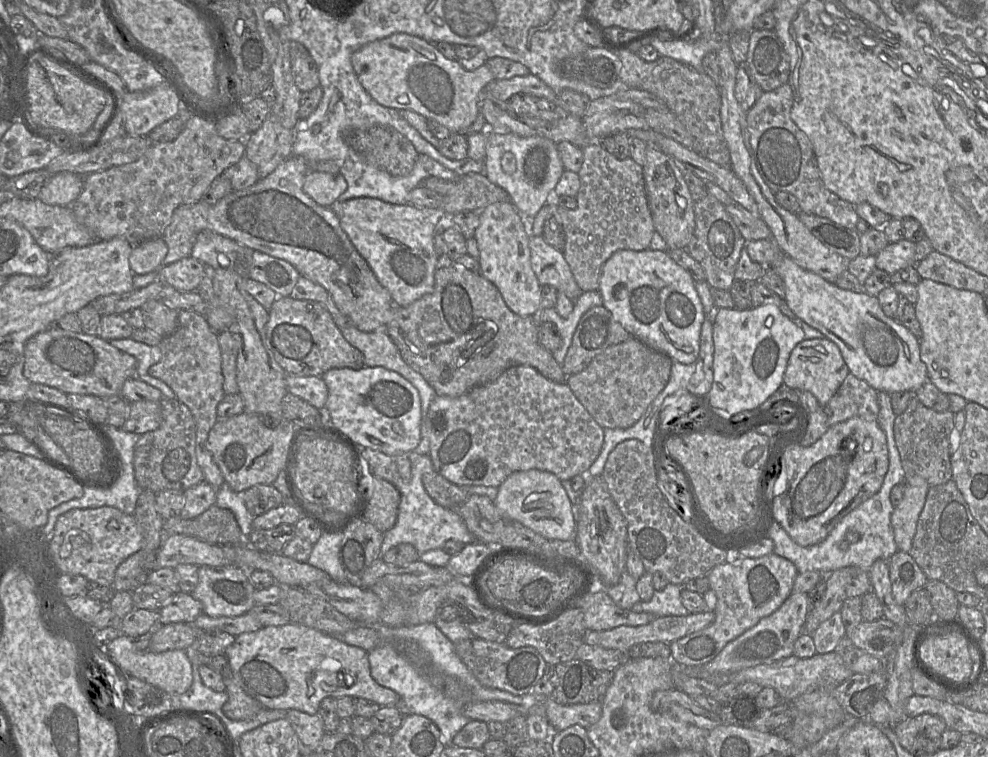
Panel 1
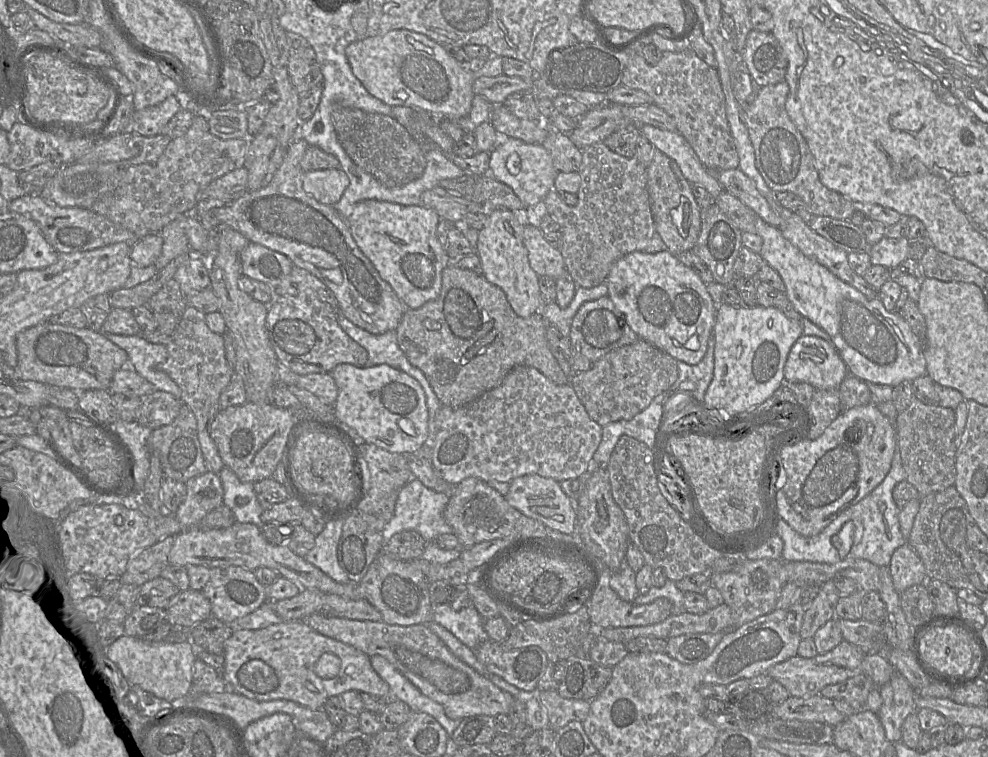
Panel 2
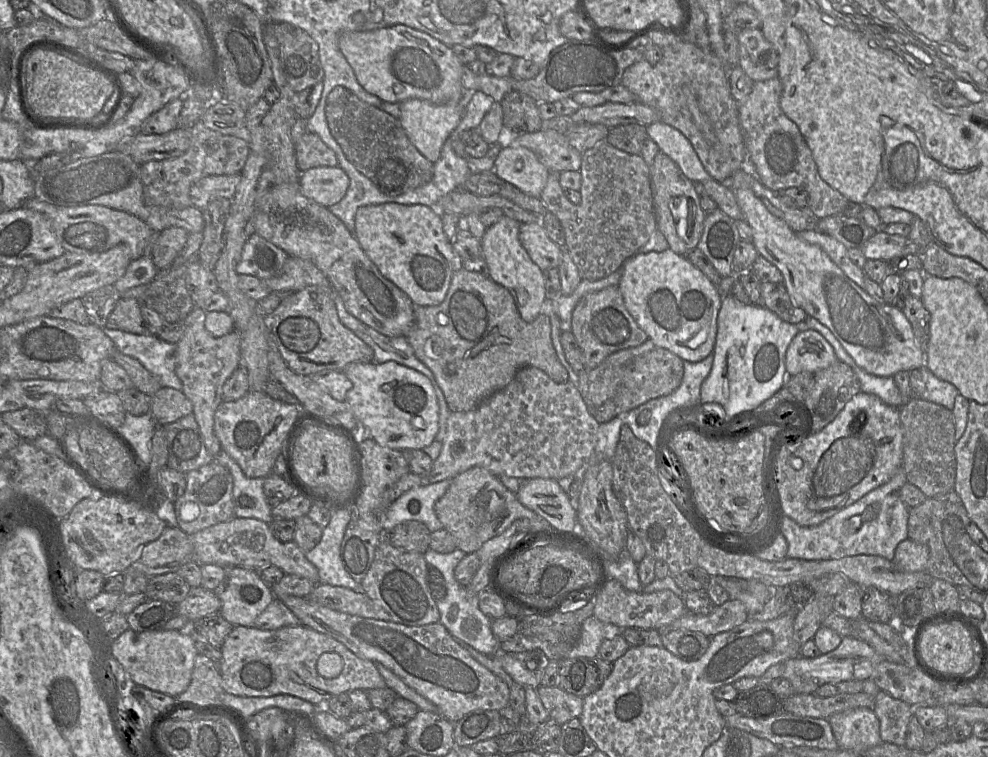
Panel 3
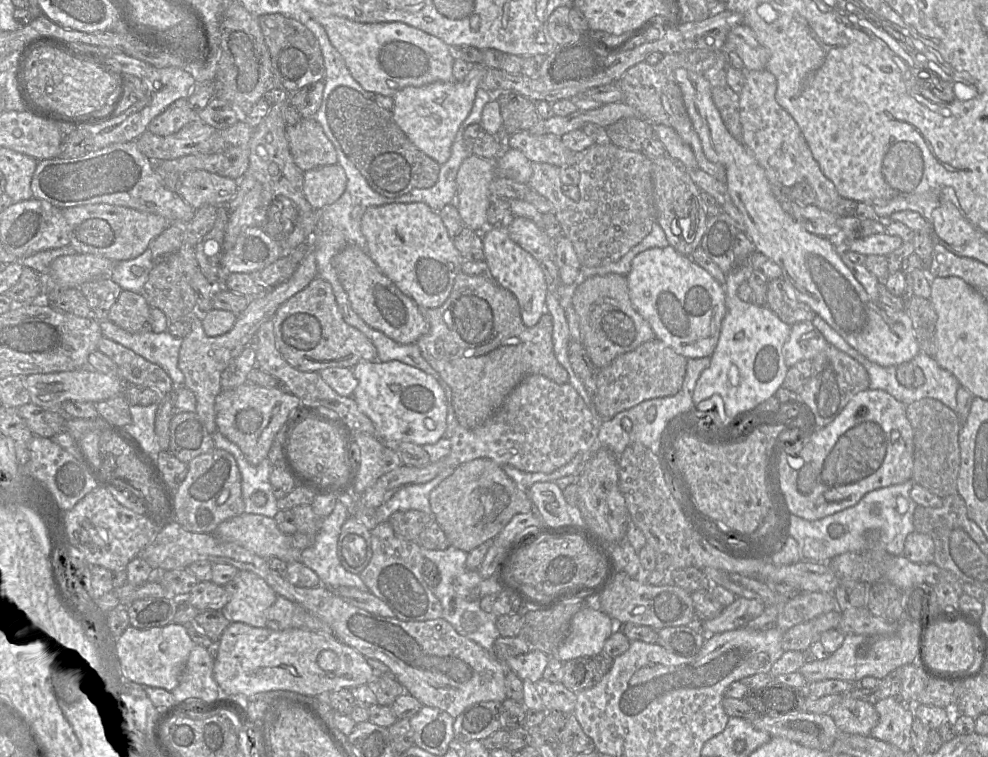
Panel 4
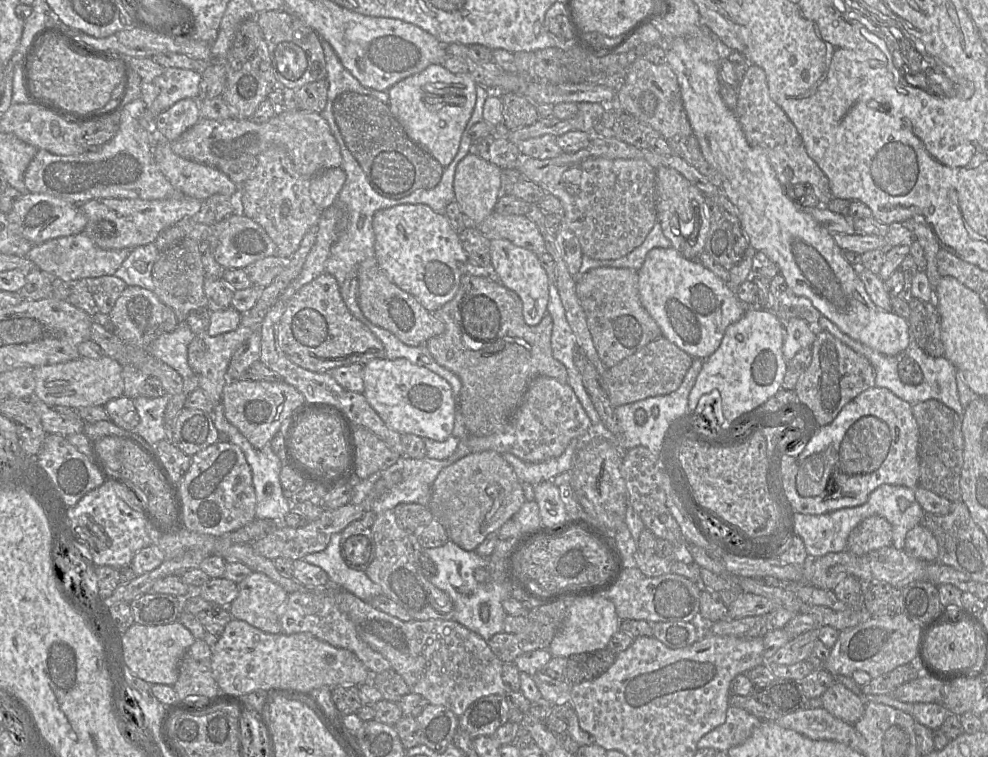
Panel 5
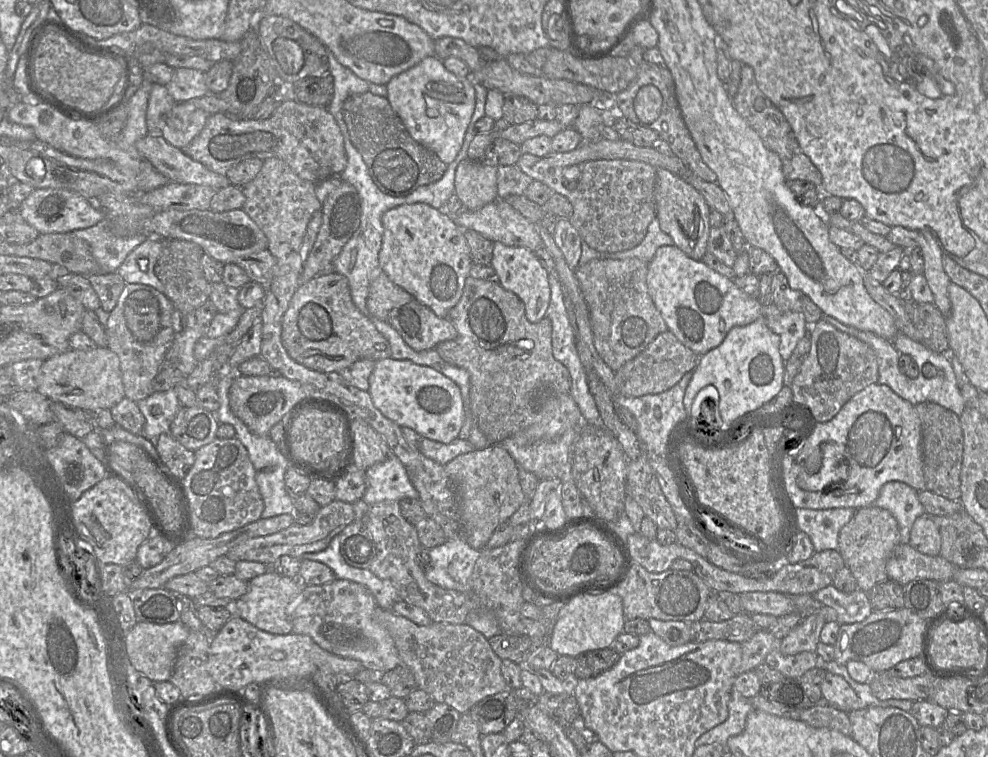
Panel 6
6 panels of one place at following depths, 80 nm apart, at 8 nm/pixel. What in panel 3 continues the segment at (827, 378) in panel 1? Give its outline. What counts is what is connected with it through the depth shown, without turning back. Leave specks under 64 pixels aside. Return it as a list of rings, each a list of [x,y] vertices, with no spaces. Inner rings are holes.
[[[812,329],[800,330],[791,340],[785,354],[787,376],[800,372],[823,370],[838,360],[827,340]]]

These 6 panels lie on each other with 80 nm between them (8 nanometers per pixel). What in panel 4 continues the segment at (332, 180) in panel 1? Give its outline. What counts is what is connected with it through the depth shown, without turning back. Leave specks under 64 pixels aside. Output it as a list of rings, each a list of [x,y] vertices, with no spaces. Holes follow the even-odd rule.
[[[339,164],[326,165],[304,172],[304,195],[317,210],[334,203],[344,193],[346,173]]]

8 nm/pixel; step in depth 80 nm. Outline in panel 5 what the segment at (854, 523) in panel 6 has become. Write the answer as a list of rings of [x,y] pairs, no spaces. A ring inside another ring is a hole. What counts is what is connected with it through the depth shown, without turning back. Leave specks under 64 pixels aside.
[[[874,515],[861,521],[849,534],[846,550],[856,555],[892,545],[892,526],[882,516]]]

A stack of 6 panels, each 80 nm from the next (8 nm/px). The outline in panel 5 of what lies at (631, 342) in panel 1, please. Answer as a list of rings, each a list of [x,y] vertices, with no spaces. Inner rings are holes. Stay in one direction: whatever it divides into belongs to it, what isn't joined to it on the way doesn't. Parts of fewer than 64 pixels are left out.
[[[658,337],[617,365],[606,369],[605,373],[601,375],[610,403],[616,408],[675,391],[680,386],[692,360],[693,358],[689,354],[667,338]]]

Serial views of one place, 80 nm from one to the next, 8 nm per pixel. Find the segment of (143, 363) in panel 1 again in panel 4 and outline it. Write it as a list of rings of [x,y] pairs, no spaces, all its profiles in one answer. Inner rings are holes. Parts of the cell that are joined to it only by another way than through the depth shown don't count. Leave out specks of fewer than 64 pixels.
[[[109,320],[100,322],[103,336],[121,344],[146,360],[161,366],[170,376],[175,387],[186,387],[185,378],[178,366],[183,339],[163,333],[133,334]]]

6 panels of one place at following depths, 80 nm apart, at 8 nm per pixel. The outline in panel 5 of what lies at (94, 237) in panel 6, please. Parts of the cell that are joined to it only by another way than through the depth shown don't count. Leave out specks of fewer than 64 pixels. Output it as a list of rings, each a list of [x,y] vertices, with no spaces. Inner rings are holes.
[[[81,232],[64,238],[57,238],[57,241],[48,240],[40,246],[32,247],[27,254],[27,258],[35,264],[37,269],[48,274],[53,279],[65,281],[86,280],[114,275],[132,250],[131,248],[102,249],[86,233]]]

